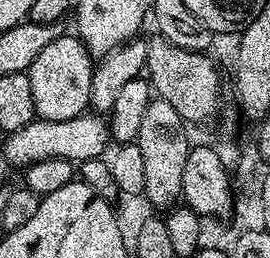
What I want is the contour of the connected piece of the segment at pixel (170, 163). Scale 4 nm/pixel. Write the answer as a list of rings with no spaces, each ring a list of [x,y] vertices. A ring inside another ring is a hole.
[[[157,98],[151,99],[148,110],[144,110],[144,119],[140,121],[140,134],[138,135],[137,144],[140,146],[140,154],[144,157],[144,190],[142,191],[142,196],[144,200],[147,200],[150,204],[155,204],[156,207],[162,208],[158,210],[169,210],[179,203],[180,197],[182,195],[182,179],[184,178],[184,162],[188,162],[188,154],[190,153],[192,147],[192,141],[186,137],[186,131],[188,131],[187,125],[180,118],[180,114],[176,114],[176,110],[168,102],[159,100]]]

